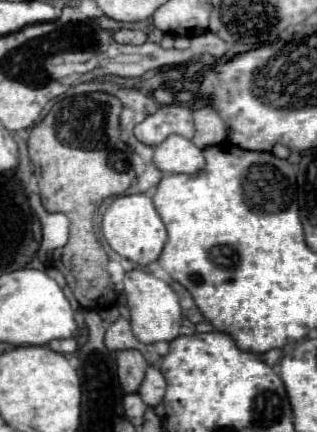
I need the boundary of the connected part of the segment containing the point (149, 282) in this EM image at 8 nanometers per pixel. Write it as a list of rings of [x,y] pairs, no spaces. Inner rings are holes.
[[[131,270],[125,276],[125,296],[127,296],[127,306],[131,310],[131,328],[133,334],[139,342],[143,344],[155,344],[161,340],[171,342],[173,338],[179,336],[179,328],[181,328],[181,304],[179,298],[175,294],[175,290],[171,288],[171,284],[155,278],[151,272],[145,270]]]

